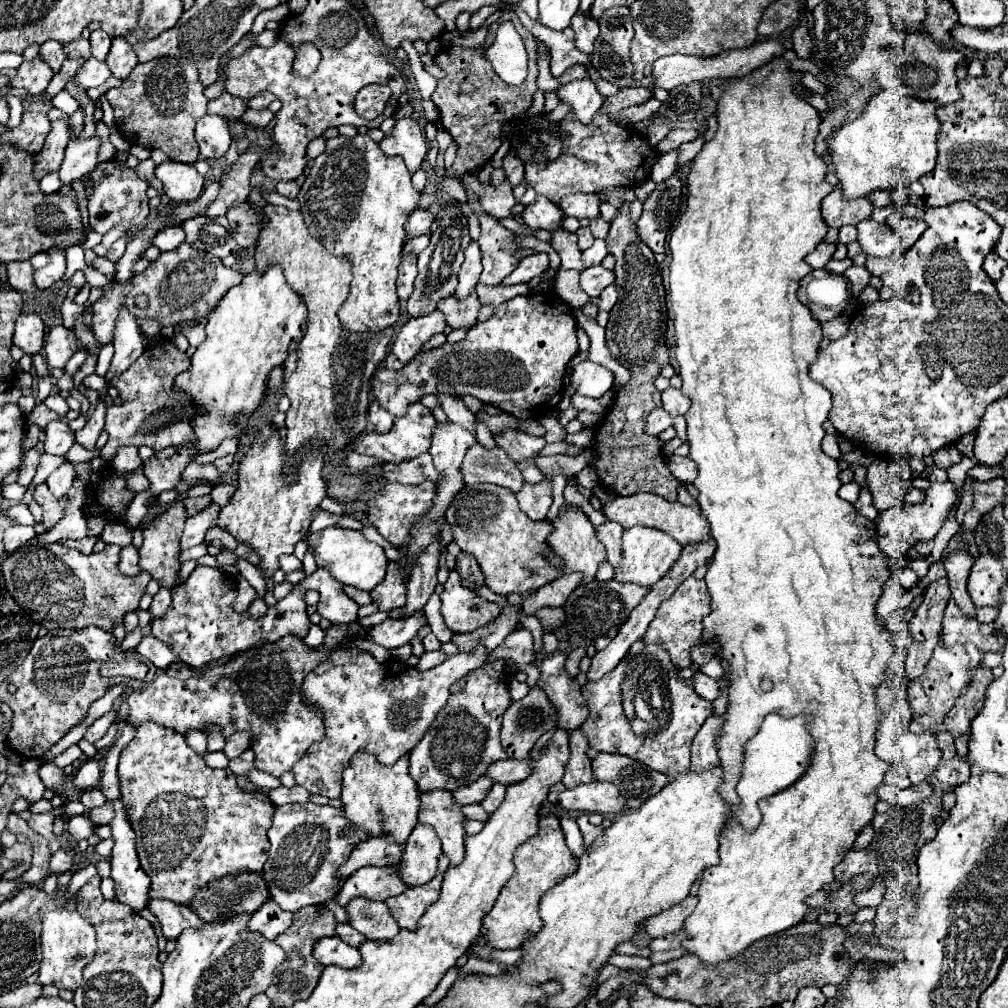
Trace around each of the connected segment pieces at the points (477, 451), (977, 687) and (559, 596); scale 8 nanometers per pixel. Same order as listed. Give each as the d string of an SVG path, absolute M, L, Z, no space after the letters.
M472 444L466 452L462 472L466 484L490 482L498 486L506 486L512 492L518 492L524 484L524 478L516 466L516 462L508 460L508 454L502 448L486 450L482 444Z
M978 664L972 680L956 700L956 706L948 716L944 718L944 724L948 726L948 732L956 738L956 748L960 756L966 756L968 752L968 740L970 740L970 722L976 718L976 714L984 708L986 688L992 682L992 670Z
M574 572L568 576L562 576L558 580L554 580L552 584L546 584L544 588L536 590L534 594L530 594L524 600L524 612L526 614L534 614L536 610L544 608L544 606L564 606L564 602L568 600L568 596L578 588L578 584L584 580L582 574Z

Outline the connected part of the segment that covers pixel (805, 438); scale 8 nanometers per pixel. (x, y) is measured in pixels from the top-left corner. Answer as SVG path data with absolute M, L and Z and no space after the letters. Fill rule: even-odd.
M778 56L778 58L772 58L772 62L764 64L762 68L756 68L756 72L744 78L724 80L722 96L716 108L716 120L718 120L716 134L710 142L702 146L702 150L698 152L698 156L694 158L690 166L688 180L686 180L688 184L686 212L680 216L678 224L670 233L668 242L669 251L672 252L670 296L672 296L672 310L674 310L676 346L678 346L676 360L680 364L680 376L684 382L680 390L684 392L684 396L692 400L692 406L684 414L688 422L688 444L690 444L688 458L694 460L698 466L698 476L694 480L694 486L700 492L698 504L710 522L710 534L718 542L718 548L714 552L714 558L706 574L706 584L712 594L712 612L704 618L704 644L702 644L702 648L712 648L714 658L728 662L728 706L726 706L726 716L724 716L720 738L716 738L716 748L718 748L720 768L722 768L722 784L718 786L718 792L732 794L732 796L724 796L724 800L728 804L738 804L734 786L740 780L742 762L744 762L744 746L758 732L768 712L778 710L782 718L808 716L810 718L808 732L814 738L812 758L810 758L810 764L804 776L798 778L796 784L788 786L786 790L766 800L760 800L760 812L764 816L762 824L754 832L746 832L738 820L730 818L720 832L720 864L708 866L702 872L700 890L698 890L700 902L696 910L684 922L684 930L688 932L688 938L684 940L684 948L692 954L698 954L698 958L704 964L716 964L720 960L728 960L734 954L748 948L748 944L802 922L808 910L808 906L804 904L804 898L822 890L824 884L834 882L834 874L832 874L834 866L844 860L846 852L854 846L854 840L858 838L860 830L866 824L870 824L874 818L874 806L878 802L876 788L894 786L894 784L884 784L886 770L890 770L892 766L894 768L901 766L899 763L888 764L874 754L878 734L885 732L880 726L880 710L876 706L876 688L886 680L886 670L896 652L892 634L886 632L886 628L878 622L878 616L876 616L876 602L882 594L884 582L890 576L890 570L888 570L884 552L878 548L876 526L868 518L858 514L850 502L838 496L838 490L842 486L838 478L840 474L838 462L826 456L820 448L822 438L826 434L822 424L826 422L828 412L832 408L832 394L820 382L808 376L808 366L818 356L822 328L820 328L820 322L812 318L812 314L808 312L808 306L804 306L796 296L800 288L800 280L812 270L804 262L804 256L810 254L818 246L818 242L824 240L828 232L828 226L824 224L820 216L820 202L836 188L826 180L828 166L820 156L816 156L816 150L814 150L814 140L818 136L818 126L822 118L818 110L812 108L806 100L802 100L800 94L796 92L796 88L804 88L800 78L802 78L802 72L792 70L790 64L784 60L784 56ZM764 678L772 680L772 690L762 688Z

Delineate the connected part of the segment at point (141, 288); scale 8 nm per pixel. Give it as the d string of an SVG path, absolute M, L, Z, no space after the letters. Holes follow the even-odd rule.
M180 244L176 250L164 252L158 256L158 260L150 262L148 268L134 276L132 282L128 284L114 284L106 296L102 296L94 306L92 306L92 316L94 316L94 330L96 330L96 346L106 346L112 342L114 336L114 326L118 318L120 306L126 306L132 310L132 316L138 322L138 328L142 328L144 320L156 320L162 328L164 326L180 326L188 320L200 324L200 320L210 314L218 302L224 298L224 294L238 286L242 282L242 274L226 268L220 258L208 256L206 252L200 252L192 248L190 244ZM146 294L150 300L150 306L146 310L138 308L134 304L134 296Z

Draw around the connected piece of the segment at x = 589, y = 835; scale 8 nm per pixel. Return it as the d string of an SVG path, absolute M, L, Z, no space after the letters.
M582 814L578 818L578 828L580 828L582 836L584 836L584 848L588 848L600 836L600 832L602 832L602 826L592 826L588 822L588 814Z

